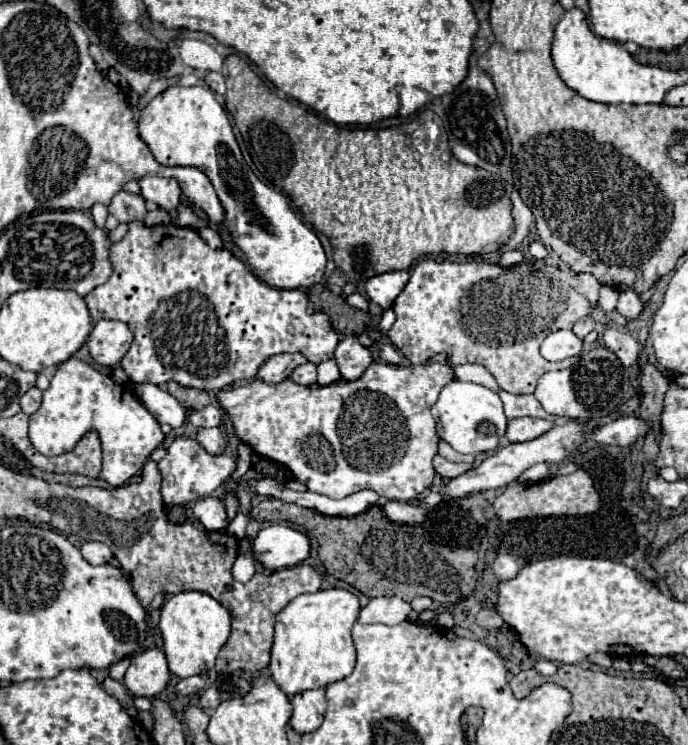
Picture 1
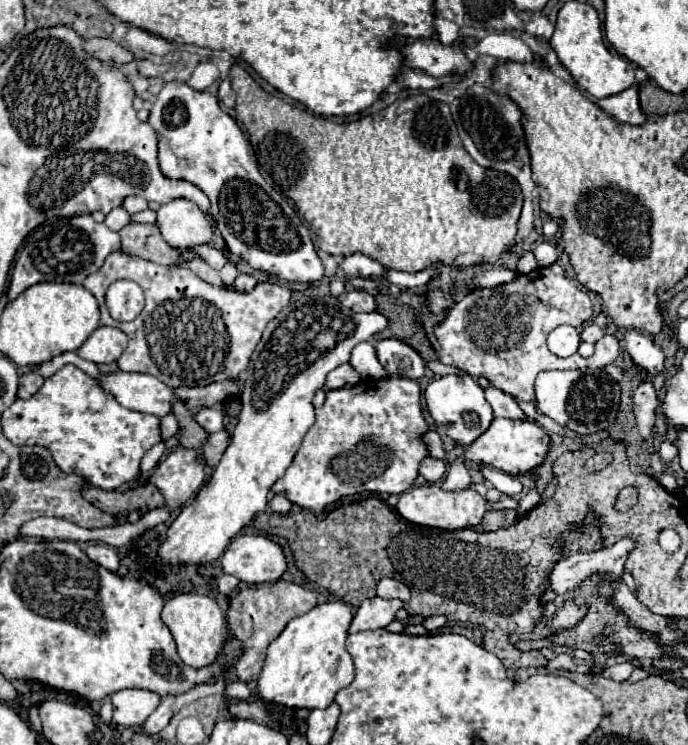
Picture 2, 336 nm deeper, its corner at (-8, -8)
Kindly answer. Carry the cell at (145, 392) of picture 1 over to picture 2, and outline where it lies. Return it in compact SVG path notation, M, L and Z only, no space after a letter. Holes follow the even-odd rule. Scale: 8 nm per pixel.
M112 371L102 373L96 381L106 393L112 393L116 401L128 409L156 417L162 417L172 409L172 389L146 373Z

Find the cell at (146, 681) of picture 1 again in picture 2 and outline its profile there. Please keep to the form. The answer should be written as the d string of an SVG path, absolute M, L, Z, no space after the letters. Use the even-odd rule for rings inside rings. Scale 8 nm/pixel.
M122 689L112 695L112 721L124 727L140 727L146 717L158 707L160 697L144 689Z

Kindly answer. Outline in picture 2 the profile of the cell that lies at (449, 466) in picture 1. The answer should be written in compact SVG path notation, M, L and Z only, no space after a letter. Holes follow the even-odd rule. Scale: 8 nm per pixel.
M424 457L420 463L420 475L428 481L428 483L438 483L446 473L446 463L440 459L432 459L432 457Z

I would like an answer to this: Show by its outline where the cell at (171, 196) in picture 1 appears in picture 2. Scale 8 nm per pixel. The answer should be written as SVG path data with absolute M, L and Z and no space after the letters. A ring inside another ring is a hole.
M174 199L162 205L156 225L170 247L198 247L212 241L208 217L188 199Z

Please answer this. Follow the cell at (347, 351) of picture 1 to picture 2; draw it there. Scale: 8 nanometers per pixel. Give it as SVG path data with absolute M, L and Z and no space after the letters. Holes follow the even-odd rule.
M382 339L376 343L376 353L390 375L400 373L400 377L408 379L420 379L424 375L424 359L414 347L406 345L406 341Z

